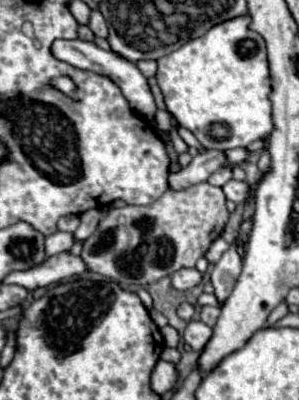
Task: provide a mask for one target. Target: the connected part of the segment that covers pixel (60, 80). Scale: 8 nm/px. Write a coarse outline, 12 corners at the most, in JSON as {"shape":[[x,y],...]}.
{"shape":[[54,77],[50,81],[54,89],[76,99],[78,87],[66,77]]}

